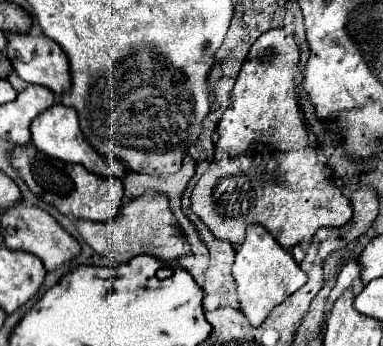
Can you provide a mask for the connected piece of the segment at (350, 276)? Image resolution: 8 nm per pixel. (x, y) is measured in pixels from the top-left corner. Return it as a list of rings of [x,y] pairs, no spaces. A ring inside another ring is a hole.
[[[350,259],[350,261],[342,267],[342,271],[340,271],[340,275],[338,275],[338,281],[336,281],[334,289],[330,291],[330,297],[328,297],[328,301],[326,301],[324,319],[326,319],[328,311],[332,309],[332,303],[334,303],[348,287],[352,289],[354,295],[358,295],[358,293],[364,289],[364,285],[362,285],[362,281],[360,281],[360,269],[358,269],[358,261],[356,261],[356,259]]]

